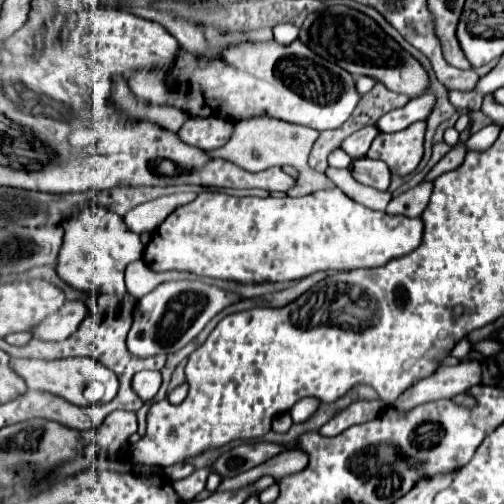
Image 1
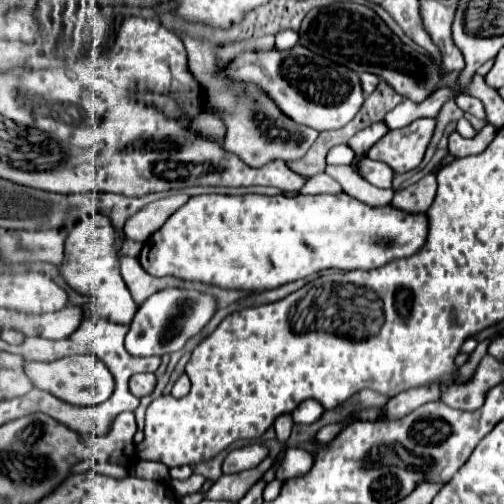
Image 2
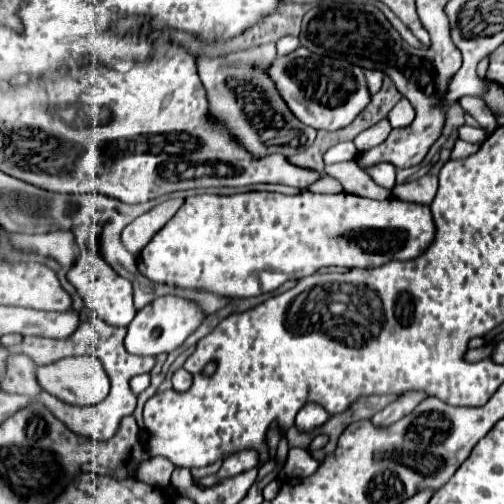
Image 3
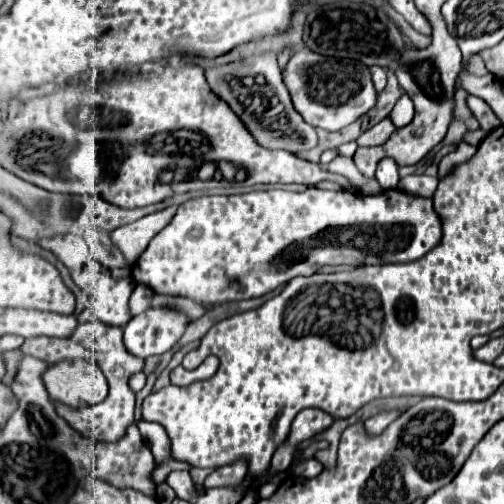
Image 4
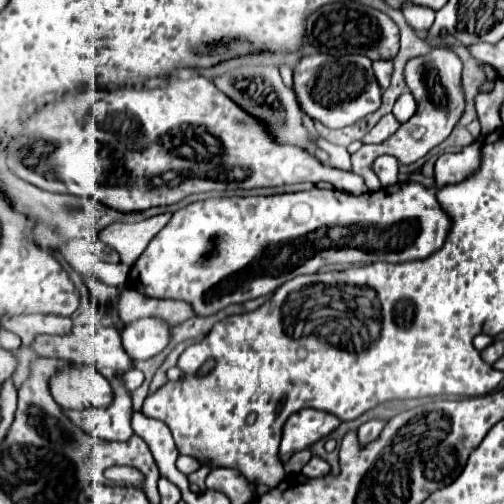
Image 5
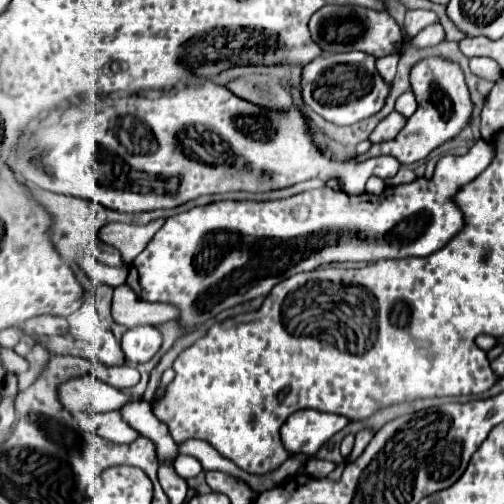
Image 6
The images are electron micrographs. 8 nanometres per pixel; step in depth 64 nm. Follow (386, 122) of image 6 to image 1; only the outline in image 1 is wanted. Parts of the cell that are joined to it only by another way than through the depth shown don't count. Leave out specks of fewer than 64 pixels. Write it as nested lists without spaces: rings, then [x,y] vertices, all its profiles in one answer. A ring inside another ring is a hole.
[[[364,126],[360,128],[358,132],[354,132],[352,136],[348,136],[344,142],[342,142],[342,148],[356,160],[356,158],[362,158],[366,156],[372,140],[380,134],[380,130],[376,126]]]

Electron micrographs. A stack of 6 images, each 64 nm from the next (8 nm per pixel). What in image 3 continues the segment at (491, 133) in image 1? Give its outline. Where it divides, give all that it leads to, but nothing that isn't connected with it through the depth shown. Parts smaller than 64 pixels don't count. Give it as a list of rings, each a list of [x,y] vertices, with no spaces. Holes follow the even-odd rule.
[[[456,140],[454,150],[452,150],[452,154],[450,154],[450,160],[460,160],[460,158],[466,158],[466,156],[472,156],[478,148],[480,148],[478,144],[468,144],[468,142]]]

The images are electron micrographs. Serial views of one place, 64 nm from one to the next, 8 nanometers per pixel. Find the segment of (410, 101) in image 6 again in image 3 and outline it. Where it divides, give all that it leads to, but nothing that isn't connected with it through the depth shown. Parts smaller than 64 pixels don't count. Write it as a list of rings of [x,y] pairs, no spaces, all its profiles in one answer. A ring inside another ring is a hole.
[[[402,98],[394,108],[392,108],[392,112],[388,114],[388,120],[390,120],[390,124],[394,126],[394,128],[404,128],[404,126],[408,126],[412,120],[414,120],[414,108],[412,104],[406,100],[406,98]]]

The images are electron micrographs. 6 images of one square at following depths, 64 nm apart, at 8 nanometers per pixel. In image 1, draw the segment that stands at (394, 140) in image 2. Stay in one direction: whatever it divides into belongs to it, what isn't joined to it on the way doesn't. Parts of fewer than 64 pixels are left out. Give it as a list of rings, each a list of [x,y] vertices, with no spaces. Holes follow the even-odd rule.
[[[414,122],[408,128],[392,134],[380,134],[368,150],[368,158],[382,160],[388,164],[392,174],[406,176],[422,160],[424,154],[426,122]]]

